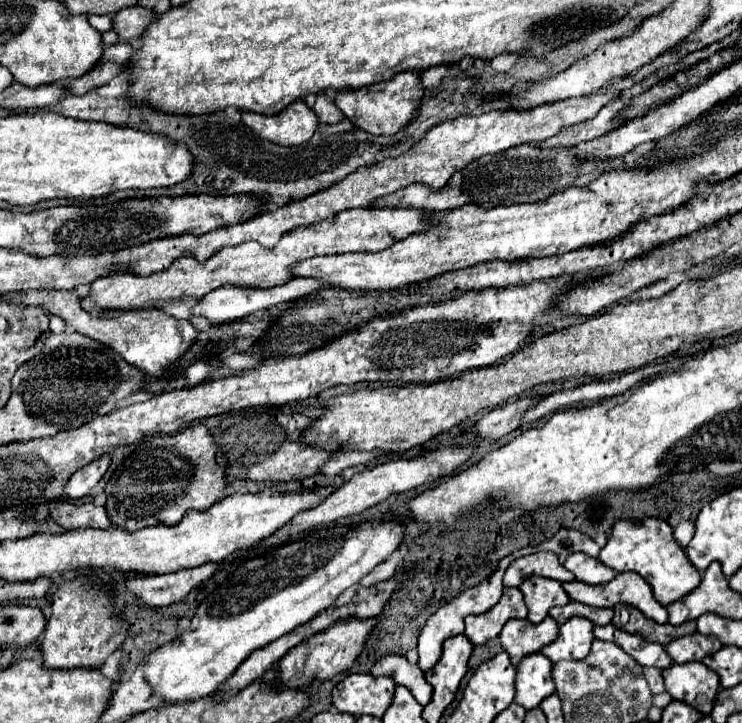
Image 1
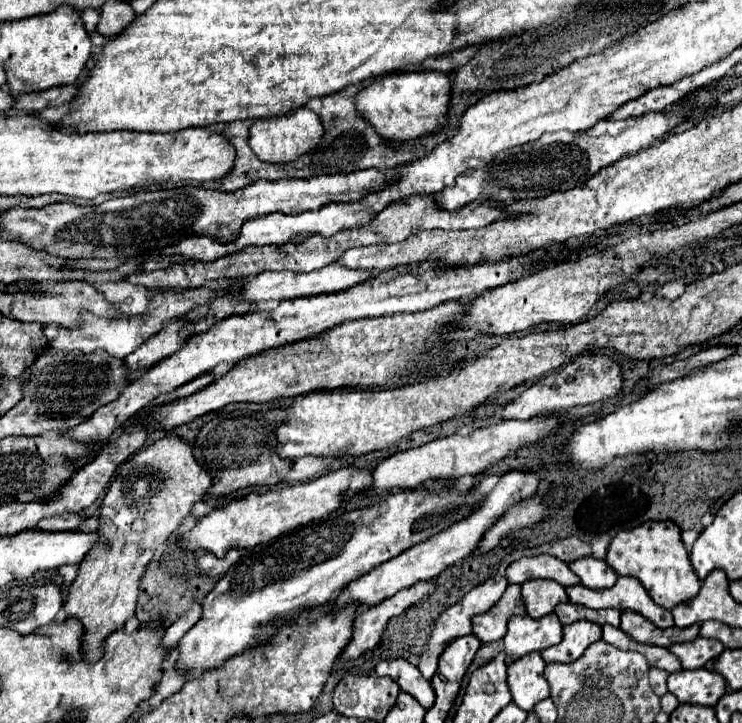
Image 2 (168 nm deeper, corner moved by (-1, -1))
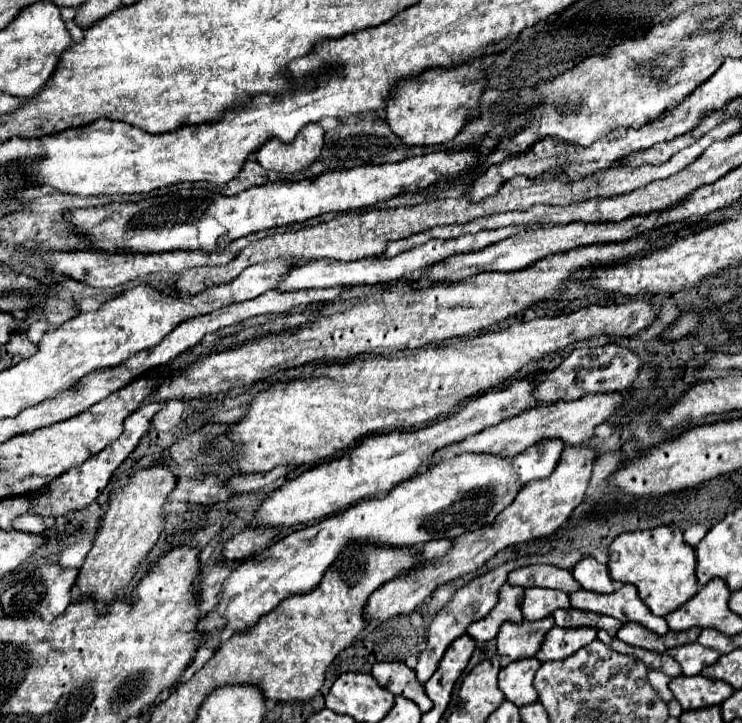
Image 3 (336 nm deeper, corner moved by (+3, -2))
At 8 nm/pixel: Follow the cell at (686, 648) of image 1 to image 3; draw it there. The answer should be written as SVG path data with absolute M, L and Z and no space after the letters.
M689 643L689 645L681 645L675 647L671 651L667 651L683 669L683 675L695 675L701 673L703 667L713 665L721 653L715 649L703 649L703 645L699 643Z

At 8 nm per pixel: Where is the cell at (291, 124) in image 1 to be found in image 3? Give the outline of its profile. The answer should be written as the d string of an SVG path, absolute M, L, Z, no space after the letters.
M305 125L291 145L283 145L281 141L261 145L257 149L257 161L271 171L299 173L319 159L323 145L323 129L319 125Z

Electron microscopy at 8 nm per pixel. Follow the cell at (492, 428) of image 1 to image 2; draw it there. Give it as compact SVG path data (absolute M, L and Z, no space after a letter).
M599 352L597 354L581 354L579 358L569 362L559 372L553 372L553 374L537 380L515 402L507 404L501 410L501 420L531 420L535 416L561 412L561 410L567 410L567 408L577 406L577 404L581 404L581 406L593 404L593 402L599 402L603 398L615 396L621 388L621 382L623 382L621 370L611 358L607 358L605 354L599 354Z

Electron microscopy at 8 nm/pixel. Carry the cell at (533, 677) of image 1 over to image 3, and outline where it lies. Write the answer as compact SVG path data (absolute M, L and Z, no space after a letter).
M535 657L513 661L511 665L507 665L499 671L499 689L517 707L535 703L537 691L533 687L533 677L539 667L541 667L541 663Z

